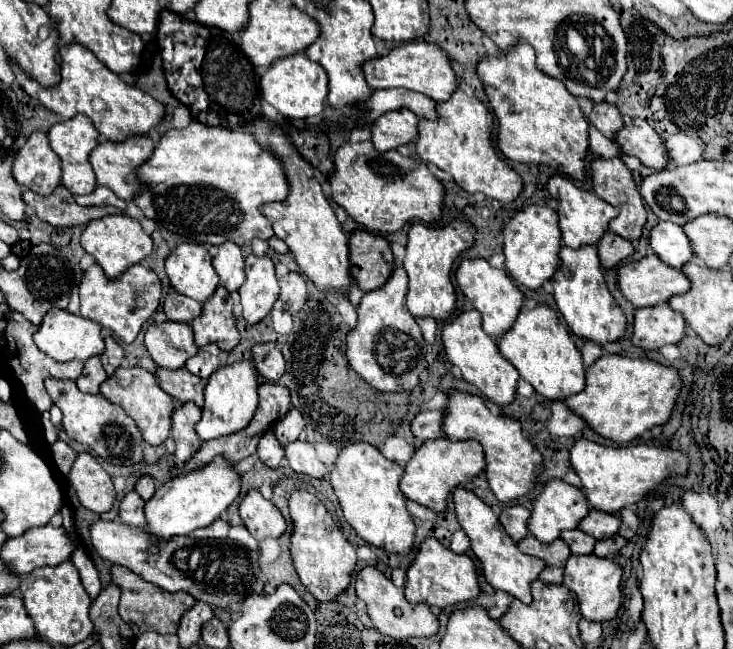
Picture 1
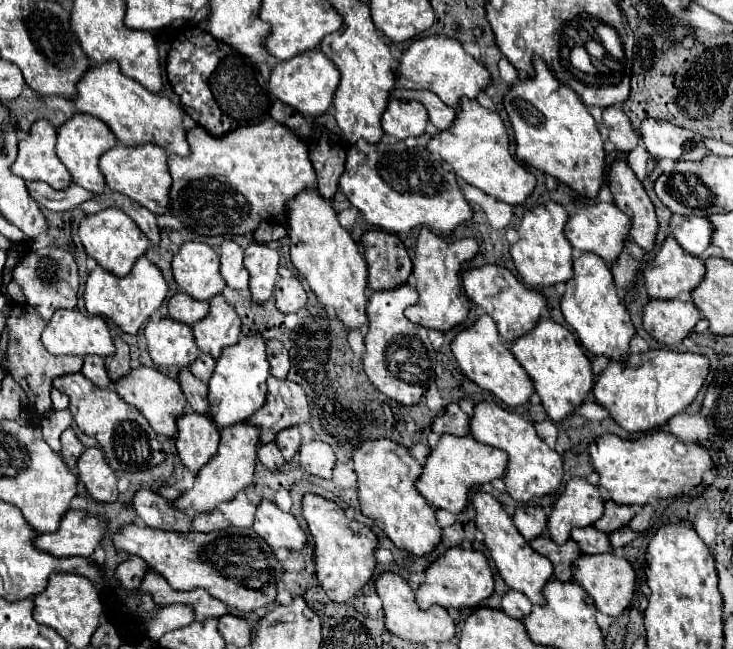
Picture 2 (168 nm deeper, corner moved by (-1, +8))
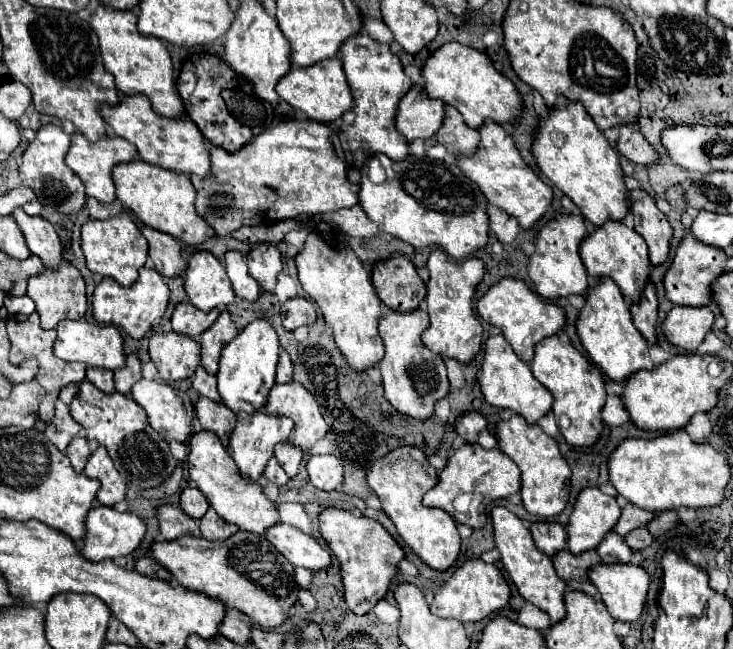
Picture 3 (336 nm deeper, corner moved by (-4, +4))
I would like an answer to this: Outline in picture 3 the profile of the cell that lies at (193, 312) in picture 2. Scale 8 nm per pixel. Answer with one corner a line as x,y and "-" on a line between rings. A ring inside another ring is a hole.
180,303
176,305
174,313
172,313
172,329
176,333
188,335
192,339
200,337
208,327
214,325
214,321
218,319
220,311
212,309
208,313
196,309
192,303

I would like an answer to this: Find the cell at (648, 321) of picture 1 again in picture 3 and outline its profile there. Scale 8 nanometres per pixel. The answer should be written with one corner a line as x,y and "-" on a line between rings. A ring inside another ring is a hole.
674,307
668,313
662,331
672,345
684,351
694,351
704,341
712,325
714,313
710,307

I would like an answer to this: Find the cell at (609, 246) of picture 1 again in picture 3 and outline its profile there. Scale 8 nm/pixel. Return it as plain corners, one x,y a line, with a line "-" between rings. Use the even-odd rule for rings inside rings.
652,285
646,287
638,305
632,305
632,319
636,329
646,337
650,345
656,345
656,325
658,325
658,299

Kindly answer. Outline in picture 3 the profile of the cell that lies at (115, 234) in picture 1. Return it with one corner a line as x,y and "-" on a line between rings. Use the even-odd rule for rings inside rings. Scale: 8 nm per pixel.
128,213
108,217
102,221
88,221
82,225
82,251
86,257
86,267
92,273
102,277
110,277
120,285
132,285
138,279
138,269
146,263
148,257
148,243
146,237
140,233
138,225
132,221

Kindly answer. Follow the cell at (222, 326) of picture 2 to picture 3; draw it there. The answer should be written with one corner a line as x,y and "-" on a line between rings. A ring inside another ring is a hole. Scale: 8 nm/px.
224,311
218,321
200,335
200,357
202,357
202,367
210,373
216,375
218,373
218,359
220,359
220,351
226,343
230,343
234,337
238,335
236,325
232,323
228,311

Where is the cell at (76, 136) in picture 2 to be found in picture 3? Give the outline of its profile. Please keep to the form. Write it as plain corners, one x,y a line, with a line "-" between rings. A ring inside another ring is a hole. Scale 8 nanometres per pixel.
74,133
70,151
66,155
66,165
82,179
88,197
98,199
100,203
112,203
116,199
114,183
112,183
112,167
120,165
120,163
136,161
136,159
138,159
138,149
122,137
104,137
96,143
92,143
82,133

